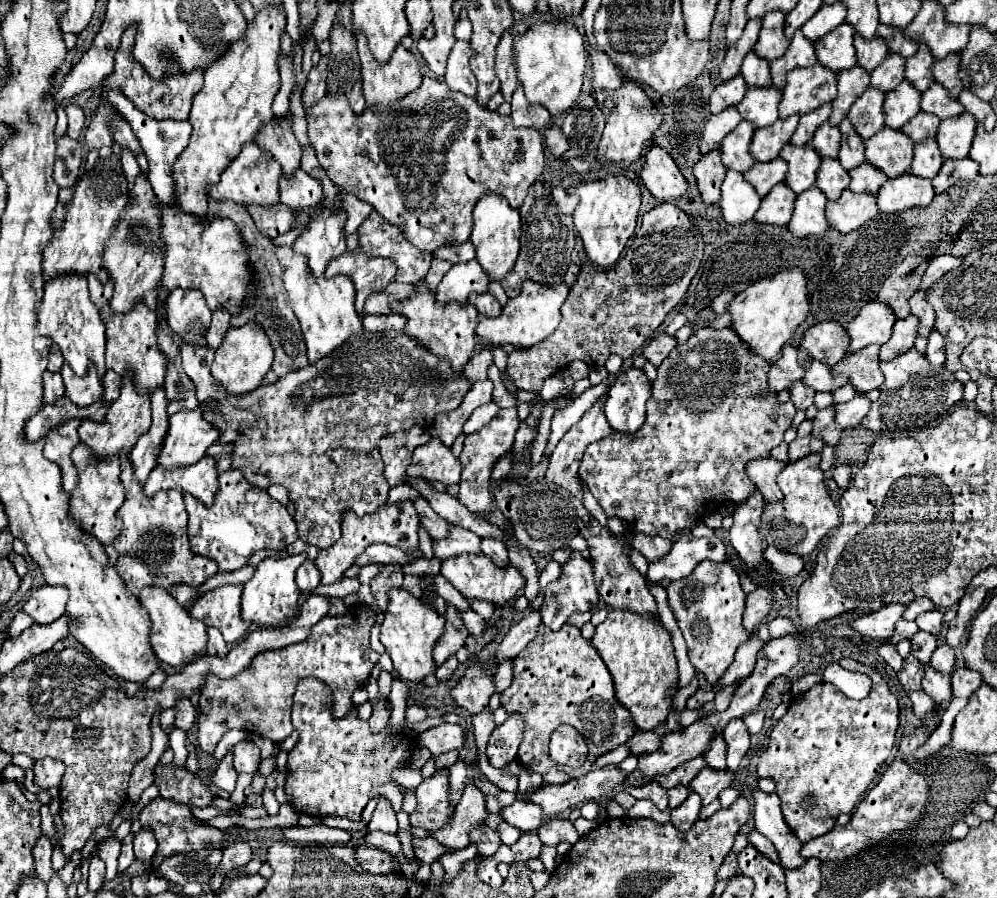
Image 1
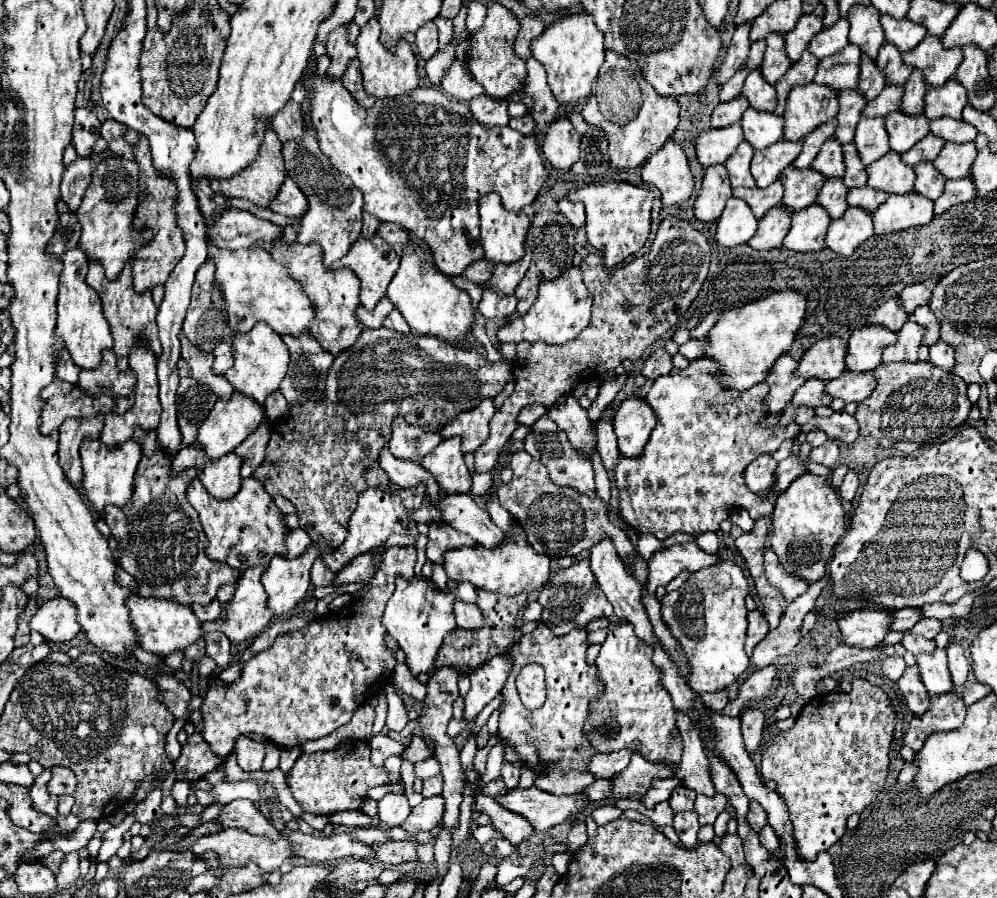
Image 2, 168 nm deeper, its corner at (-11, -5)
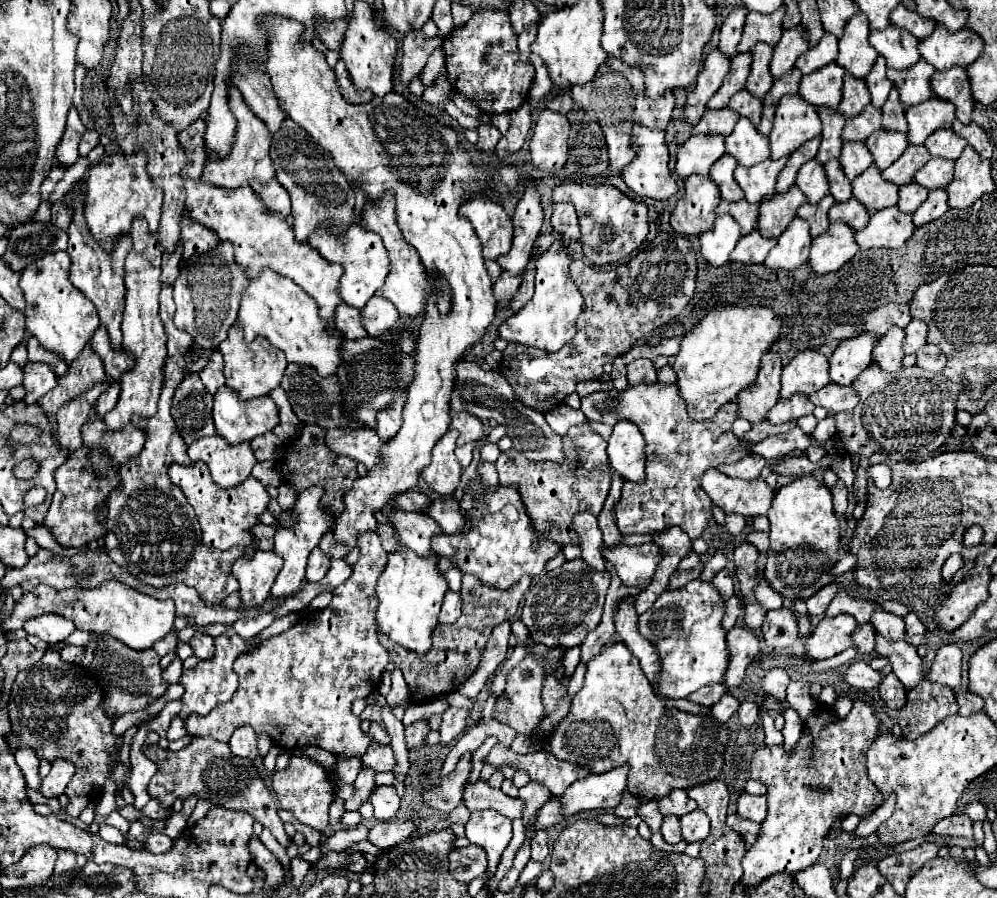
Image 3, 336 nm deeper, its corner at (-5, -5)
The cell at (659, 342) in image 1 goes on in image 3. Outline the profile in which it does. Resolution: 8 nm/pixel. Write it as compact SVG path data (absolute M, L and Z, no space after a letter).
M635 359L627 365L627 381L629 385L657 383L657 371L649 359Z

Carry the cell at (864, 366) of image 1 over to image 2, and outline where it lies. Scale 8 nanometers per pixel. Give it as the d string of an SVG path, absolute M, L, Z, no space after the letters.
M845 371L841 377L831 379L827 383L829 395L839 397L845 403L849 403L849 401L861 403L863 399L867 399L871 395L871 391L875 387L877 387L877 379L875 379L873 371L863 371L863 373Z

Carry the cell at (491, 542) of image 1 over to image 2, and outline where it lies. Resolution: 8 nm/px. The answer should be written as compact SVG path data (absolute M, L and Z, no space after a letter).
M469 495L443 497L443 521L451 523L457 531L471 535L487 549L501 549L505 533L491 521L489 513L481 509Z

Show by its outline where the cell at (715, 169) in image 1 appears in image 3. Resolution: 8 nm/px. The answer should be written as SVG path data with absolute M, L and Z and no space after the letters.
M689 177L685 181L683 203L677 203L669 219L673 231L685 235L701 235L709 231L713 227L715 207L719 201L721 193L717 187L713 187L713 181L709 177Z

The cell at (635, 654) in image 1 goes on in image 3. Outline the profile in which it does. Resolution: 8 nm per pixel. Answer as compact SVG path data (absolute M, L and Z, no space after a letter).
M615 643L603 647L603 651L589 661L585 683L573 697L571 713L549 733L547 751L561 761L569 761L579 767L587 765L591 773L605 773L627 763L629 793L641 801L661 799L669 795L671 789L691 789L717 779L721 775L723 753L729 743L729 725L717 721L713 715L693 715L675 708L674 715L669 714L669 707L653 695L651 683L639 667L639 659L623 643Z

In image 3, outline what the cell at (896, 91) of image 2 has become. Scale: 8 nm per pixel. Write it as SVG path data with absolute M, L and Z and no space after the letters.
M869 105L861 115L857 115L857 119L849 119L849 123L841 133L841 139L843 143L865 141L877 129L881 129L881 109L875 109Z

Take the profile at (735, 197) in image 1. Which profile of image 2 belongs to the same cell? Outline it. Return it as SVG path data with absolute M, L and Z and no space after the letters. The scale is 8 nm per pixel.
M731 197L717 221L715 241L723 247L735 247L747 243L757 231L759 219L753 215L751 207L739 199Z

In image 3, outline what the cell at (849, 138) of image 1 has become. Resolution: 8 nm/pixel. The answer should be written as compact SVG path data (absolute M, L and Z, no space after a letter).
M837 159L823 165L827 181L829 181L829 193L833 195L835 203L845 203L851 199L851 183L845 179L845 173L841 173Z

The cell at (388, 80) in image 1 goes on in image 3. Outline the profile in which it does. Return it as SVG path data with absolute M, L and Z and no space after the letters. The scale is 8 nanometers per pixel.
M363 1L353 5L353 15L341 43L341 59L357 89L371 89L377 97L383 97L393 89L393 61L397 55L397 41L375 23L375 9Z

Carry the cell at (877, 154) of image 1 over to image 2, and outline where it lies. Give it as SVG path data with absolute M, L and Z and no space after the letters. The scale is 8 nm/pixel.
M887 151L883 159L877 159L875 163L871 163L871 167L867 167L867 173L869 173L867 185L873 189L881 189L895 195L913 191L915 171L911 165L903 163L897 151Z

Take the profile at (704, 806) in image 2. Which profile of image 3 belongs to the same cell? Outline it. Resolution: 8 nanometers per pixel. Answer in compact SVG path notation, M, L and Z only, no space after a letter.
M699 809L689 815L683 815L679 821L681 821L683 841L687 841L687 843L703 841L709 835L709 817Z

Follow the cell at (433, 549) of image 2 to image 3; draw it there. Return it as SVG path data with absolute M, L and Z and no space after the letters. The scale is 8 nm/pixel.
M393 507L387 513L387 521L397 531L399 541L421 557L431 553L431 539L433 539L433 535L441 533L439 525L433 519L429 519L427 515L417 513L417 511L409 513L409 511L401 511L401 509Z

